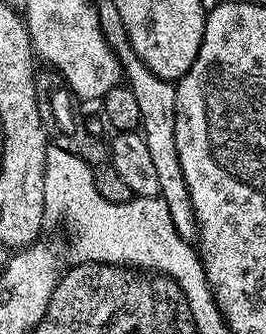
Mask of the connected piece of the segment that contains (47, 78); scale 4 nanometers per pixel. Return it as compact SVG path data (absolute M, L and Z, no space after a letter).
M42 67L35 72L34 86L36 87L36 103L40 111L40 119L42 126L46 129L46 136L50 145L55 145L60 151L68 151L68 155L76 155L90 164L90 168L94 170L94 182L96 183L96 191L100 191L100 195L104 199L108 199L112 203L120 203L121 201L131 200L132 194L129 187L124 183L124 179L120 179L120 175L116 175L116 171L110 166L110 151L105 140L101 141L94 133L89 133L82 126L80 118L74 114L73 100L66 101L62 105L62 96L64 90L58 85L61 75L54 69Z

